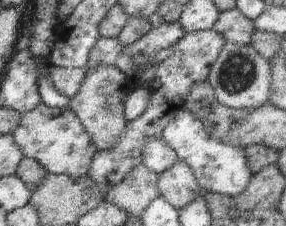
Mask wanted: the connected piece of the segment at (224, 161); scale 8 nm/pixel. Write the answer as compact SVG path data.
M181 108L174 111L172 121L163 129L161 137L173 149L177 158L189 165L203 192L235 197L242 195L249 186L252 174L248 169L243 148L216 141L205 125L189 111Z

